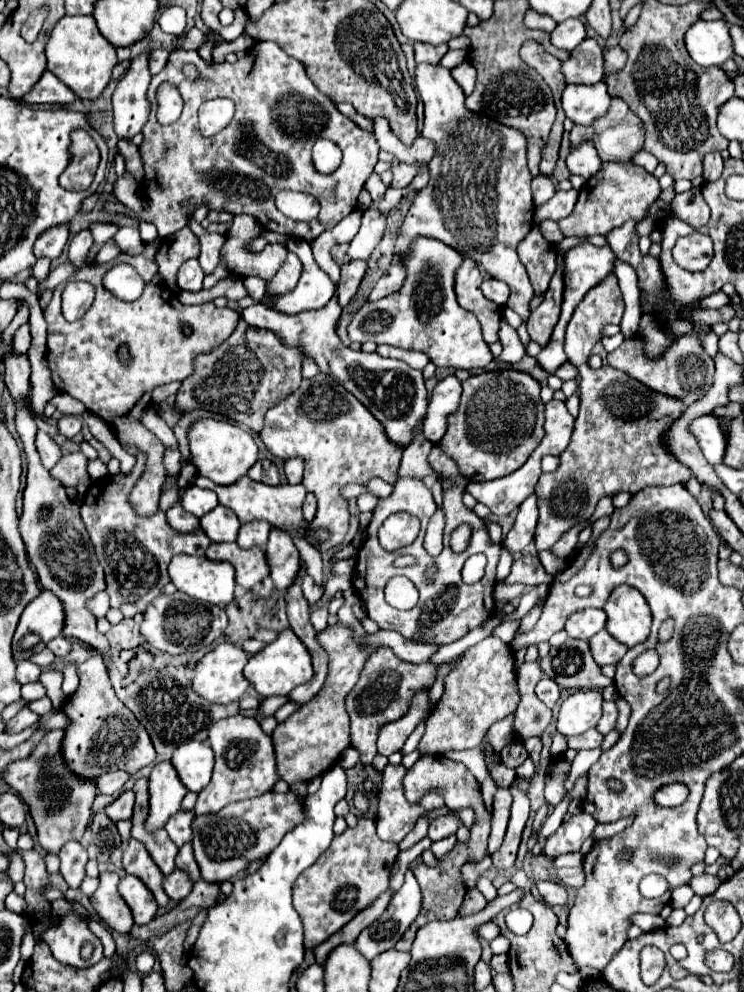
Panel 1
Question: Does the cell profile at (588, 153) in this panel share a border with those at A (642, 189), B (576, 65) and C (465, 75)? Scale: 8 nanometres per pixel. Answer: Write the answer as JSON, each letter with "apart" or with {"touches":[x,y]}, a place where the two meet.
{"A":{"touches":[596,172]},"B":"apart","C":"apart"}

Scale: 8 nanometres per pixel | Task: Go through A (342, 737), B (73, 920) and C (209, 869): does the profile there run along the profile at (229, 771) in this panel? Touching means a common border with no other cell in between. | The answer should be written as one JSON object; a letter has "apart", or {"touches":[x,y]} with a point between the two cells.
{"A":{"touches":[275,762]},"B":"apart","C":{"touches":[235,801]}}

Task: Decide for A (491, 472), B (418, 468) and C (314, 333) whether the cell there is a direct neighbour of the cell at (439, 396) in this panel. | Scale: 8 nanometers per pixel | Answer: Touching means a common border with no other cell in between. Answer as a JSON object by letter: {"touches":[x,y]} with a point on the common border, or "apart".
{"A":{"touches":[454,412]},"B":{"touches":[426,438]},"C":{"touches":[426,411]}}

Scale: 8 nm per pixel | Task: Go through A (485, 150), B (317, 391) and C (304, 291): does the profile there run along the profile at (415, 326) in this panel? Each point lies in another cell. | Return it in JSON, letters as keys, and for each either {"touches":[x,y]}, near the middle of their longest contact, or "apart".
{"A":{"touches":[435,238]},"B":"apart","C":"apart"}

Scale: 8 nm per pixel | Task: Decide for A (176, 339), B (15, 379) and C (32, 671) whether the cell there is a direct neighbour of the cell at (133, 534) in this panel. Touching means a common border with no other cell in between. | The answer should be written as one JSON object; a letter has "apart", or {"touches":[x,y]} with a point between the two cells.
{"A":{"touches":[137,481]},"B":{"touches":[93,546]},"C":"apart"}

